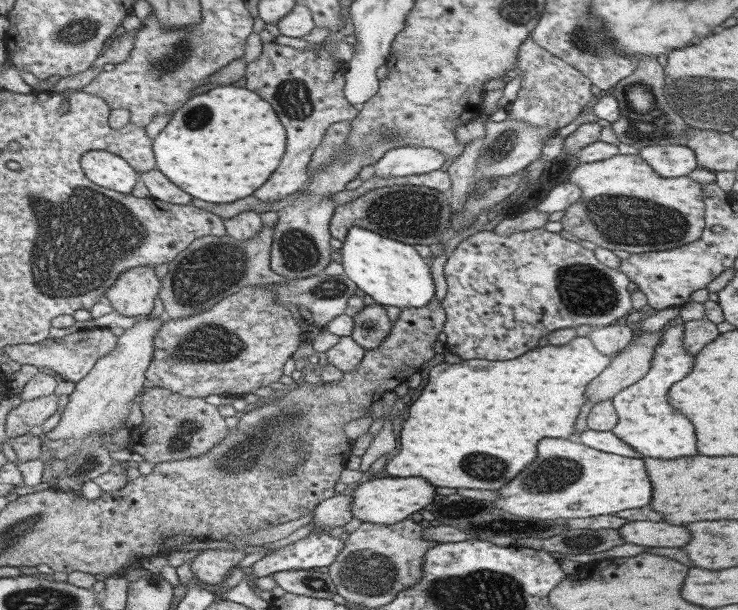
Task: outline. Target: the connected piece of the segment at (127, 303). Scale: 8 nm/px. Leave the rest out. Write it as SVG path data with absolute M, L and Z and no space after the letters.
M142 266L122 272L121 276L109 288L106 295L114 304L114 310L132 317L145 317L153 312L155 300L161 295L162 280L157 276L154 266Z

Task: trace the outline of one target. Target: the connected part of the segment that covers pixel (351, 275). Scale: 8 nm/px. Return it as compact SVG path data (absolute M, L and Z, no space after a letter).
M351 227L339 250L341 266L346 277L367 296L383 306L426 306L433 296L433 282L427 264L417 256L413 246L401 244L391 237L379 236L365 228Z

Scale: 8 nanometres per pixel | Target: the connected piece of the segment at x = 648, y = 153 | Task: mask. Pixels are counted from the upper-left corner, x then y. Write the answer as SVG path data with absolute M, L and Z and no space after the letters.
M679 144L644 146L638 155L663 178L685 176L695 168L694 151Z

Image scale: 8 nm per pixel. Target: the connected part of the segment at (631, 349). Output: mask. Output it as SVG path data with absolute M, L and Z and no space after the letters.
M644 333L631 341L612 359L607 372L586 388L587 402L595 404L604 400L611 400L614 394L631 383L637 382L645 376L650 367L655 345L660 341L662 333Z

